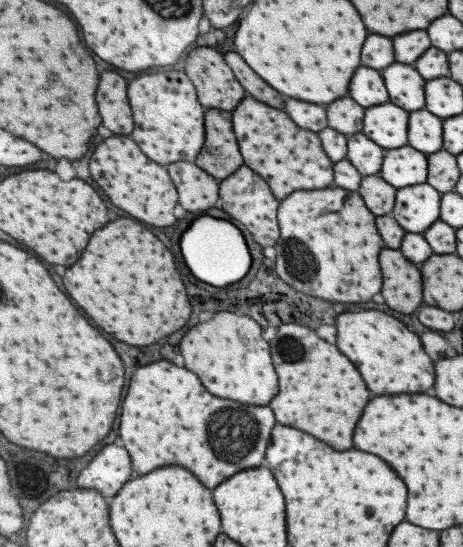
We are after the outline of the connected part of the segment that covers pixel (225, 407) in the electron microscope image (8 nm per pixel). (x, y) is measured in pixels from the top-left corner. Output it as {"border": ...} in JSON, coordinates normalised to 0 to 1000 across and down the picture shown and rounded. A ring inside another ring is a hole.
{"border":[[[361,658],[317,665],[309,673],[296,673],[279,695],[274,720],[261,739],[261,757],[257,757],[257,779],[253,779],[253,797],[266,808],[266,819],[274,823],[283,837],[283,856],[287,867],[309,870],[343,852],[365,852],[382,848],[404,856],[443,892],[464,892],[473,881],[495,874],[499,867],[542,856],[564,848],[564,837],[572,830],[581,786],[594,775],[585,750],[572,742],[529,742],[512,739],[503,731],[477,731],[460,728],[456,720],[434,709],[425,687],[400,673],[382,673]],[[438,804],[451,812],[456,826],[438,826]]]}

